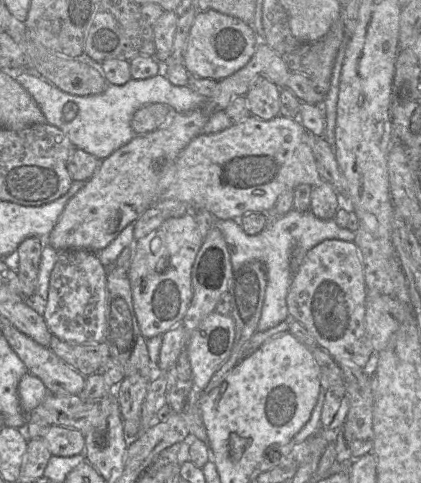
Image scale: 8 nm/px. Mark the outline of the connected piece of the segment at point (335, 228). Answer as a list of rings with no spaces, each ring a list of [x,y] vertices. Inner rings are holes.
[[[293,208],[283,216],[272,217],[257,235],[246,234],[240,223],[239,227],[227,225],[226,235],[233,271],[252,260],[261,261],[267,269],[267,285],[257,331],[266,331],[287,319],[289,315],[287,295],[293,279],[293,269],[294,267],[298,269],[307,251],[326,239],[339,239],[347,242],[355,239],[355,233],[347,227],[339,227],[334,218],[322,220],[310,210],[299,212]]]

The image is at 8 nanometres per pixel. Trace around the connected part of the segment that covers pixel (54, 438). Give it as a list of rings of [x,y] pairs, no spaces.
[[[50,426],[42,436],[53,456],[70,457],[84,453],[84,434],[65,426]]]

